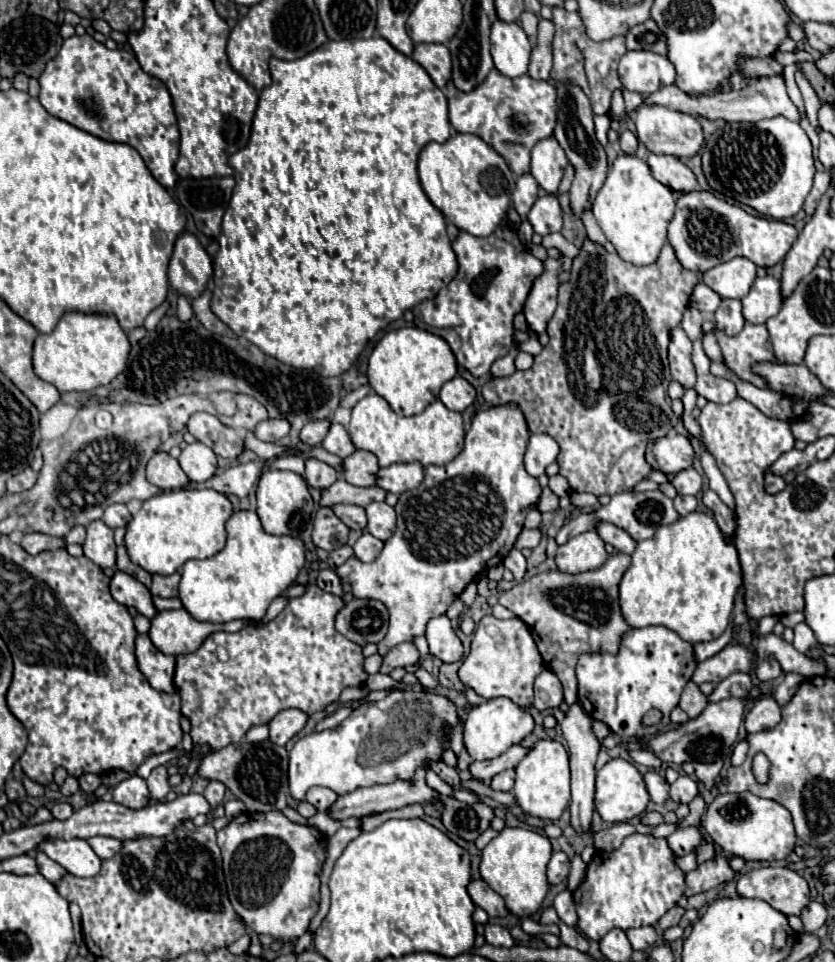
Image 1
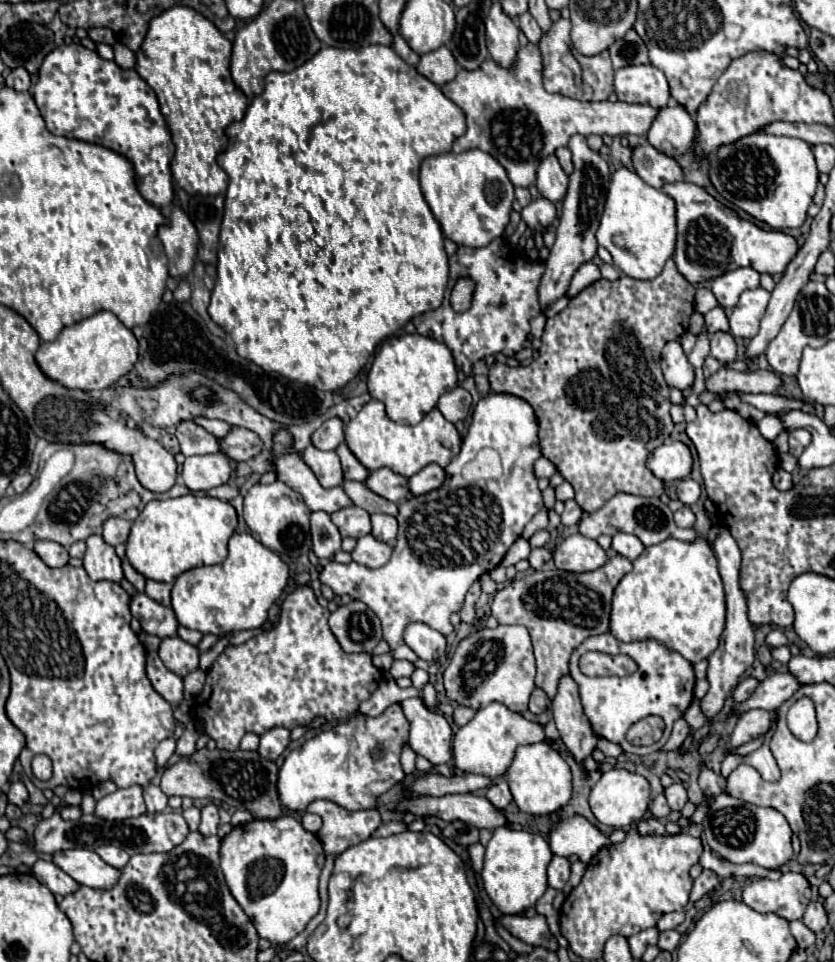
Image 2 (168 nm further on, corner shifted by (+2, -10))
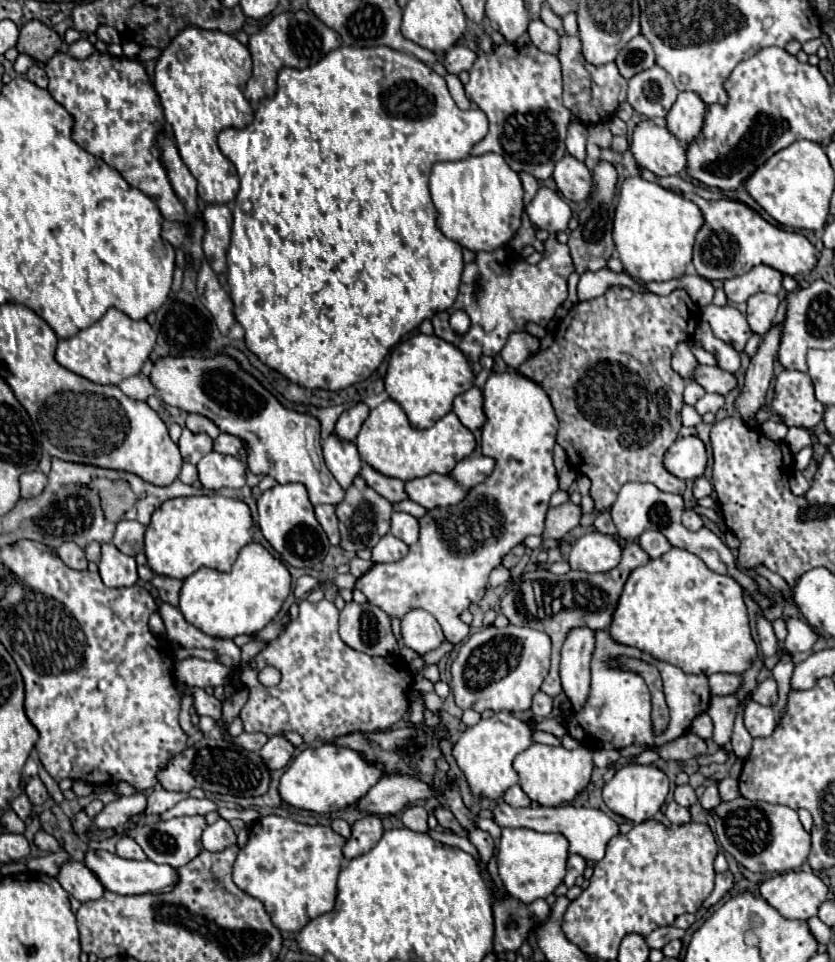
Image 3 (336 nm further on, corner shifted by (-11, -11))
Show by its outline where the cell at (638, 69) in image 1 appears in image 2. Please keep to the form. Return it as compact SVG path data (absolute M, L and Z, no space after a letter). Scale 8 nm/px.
M652 64L616 70L614 90L620 102L648 104L654 108L664 108L670 98L666 76Z

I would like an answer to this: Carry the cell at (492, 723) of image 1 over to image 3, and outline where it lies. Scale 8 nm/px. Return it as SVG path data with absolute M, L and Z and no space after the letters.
M499 711L493 717L481 719L477 725L467 727L465 733L459 737L459 741L453 745L453 757L457 759L459 769L465 773L471 791L477 795L485 795L489 799L503 797L503 793L519 781L519 775L513 769L513 759L533 743L531 737L535 729L541 729L555 737L567 735L563 715L535 723L535 721L523 721L509 711Z

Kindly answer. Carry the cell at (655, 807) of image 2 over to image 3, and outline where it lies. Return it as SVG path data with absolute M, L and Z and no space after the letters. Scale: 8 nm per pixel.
M675 801L667 803L665 807L665 817L673 823L673 825L683 825L683 823L689 823L689 809L677 805Z

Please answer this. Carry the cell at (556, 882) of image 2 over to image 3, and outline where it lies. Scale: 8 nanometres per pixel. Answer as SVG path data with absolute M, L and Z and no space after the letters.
M571 855L569 861L567 861L567 875L565 875L565 885L567 887L573 887L577 877L581 877L585 871L585 859L579 857L579 855Z

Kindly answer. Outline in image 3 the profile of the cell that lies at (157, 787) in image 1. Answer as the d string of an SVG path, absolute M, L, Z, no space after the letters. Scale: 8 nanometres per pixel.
M155 787L149 793L149 797L147 797L147 809L145 809L145 813L147 815L161 815L167 809L175 807L181 799L187 799L187 797L189 797L187 793L175 793L175 791L167 791L163 787Z

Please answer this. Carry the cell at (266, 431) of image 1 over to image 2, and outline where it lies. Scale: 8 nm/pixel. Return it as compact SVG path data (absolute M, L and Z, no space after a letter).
M232 426L230 432L218 440L220 452L226 454L230 460L248 460L262 450L262 440L256 432L240 426Z

